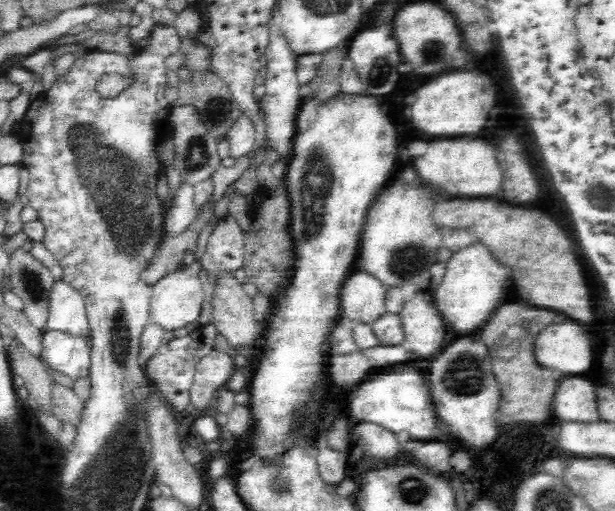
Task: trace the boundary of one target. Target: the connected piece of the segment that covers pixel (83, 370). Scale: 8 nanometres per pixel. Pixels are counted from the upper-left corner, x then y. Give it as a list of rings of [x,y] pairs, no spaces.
[[[47,330],[42,336],[40,359],[49,370],[56,370],[74,381],[90,374],[90,348],[83,338],[61,330]]]

